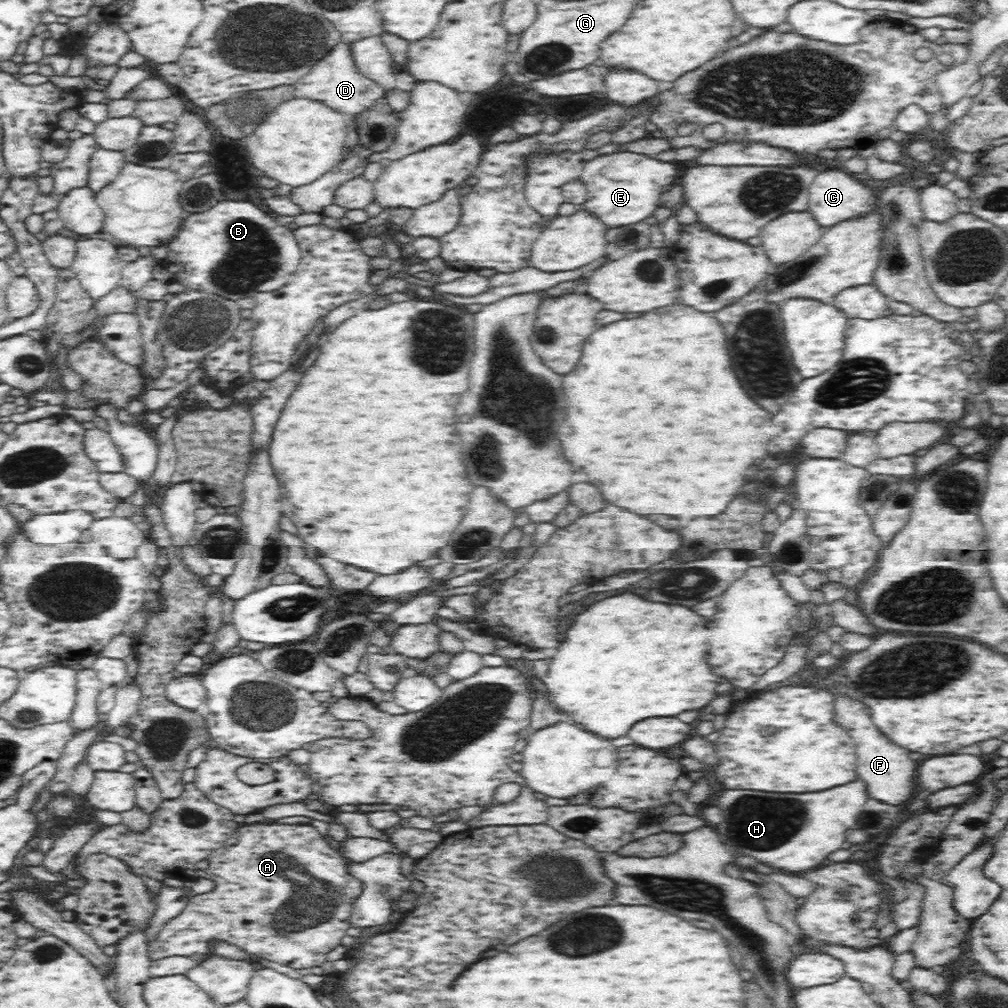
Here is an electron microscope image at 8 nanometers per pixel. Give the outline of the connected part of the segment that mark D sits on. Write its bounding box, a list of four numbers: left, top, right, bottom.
[294,41,386,118]

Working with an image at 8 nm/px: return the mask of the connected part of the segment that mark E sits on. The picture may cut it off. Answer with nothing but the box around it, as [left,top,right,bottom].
[579,151,678,228]

